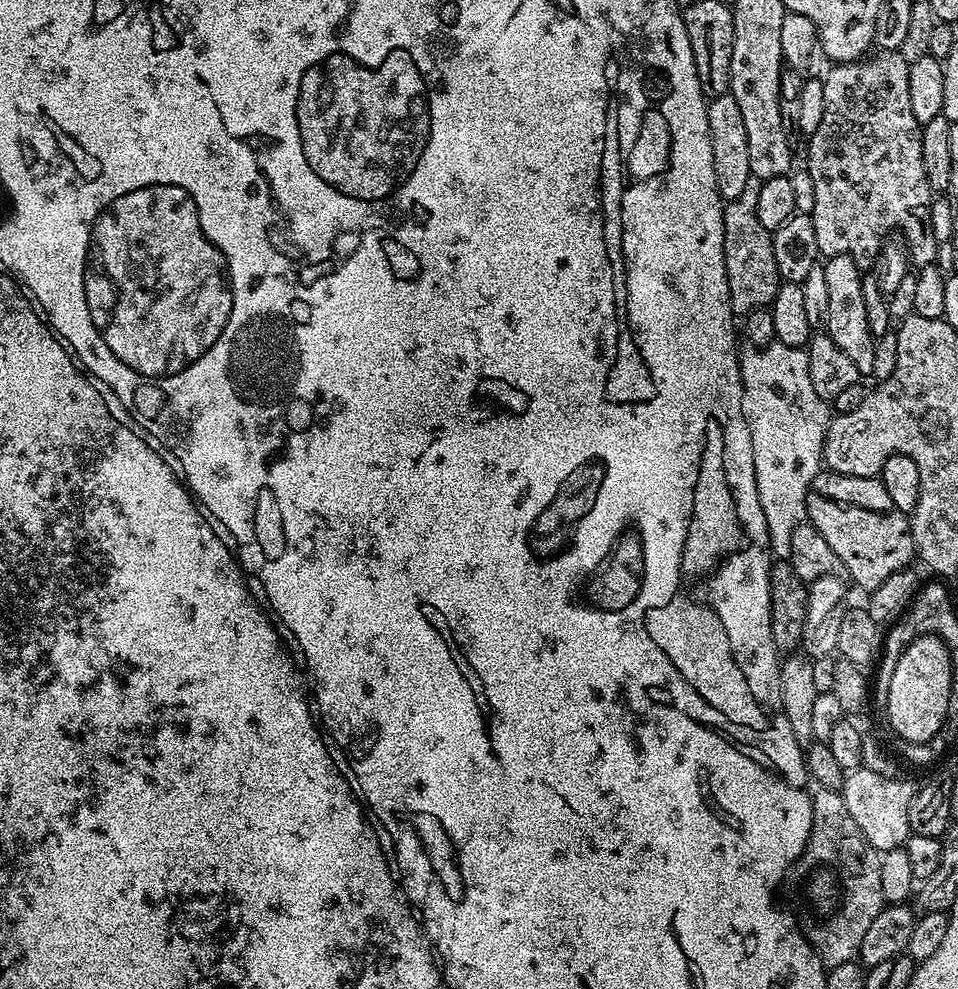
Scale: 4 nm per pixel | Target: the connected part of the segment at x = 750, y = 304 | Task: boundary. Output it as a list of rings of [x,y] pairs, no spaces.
[[[753,175],[746,182],[742,194],[724,204],[724,265],[732,311],[736,314],[769,307],[782,283],[778,262],[774,262],[772,233],[758,222],[759,189],[760,179]]]

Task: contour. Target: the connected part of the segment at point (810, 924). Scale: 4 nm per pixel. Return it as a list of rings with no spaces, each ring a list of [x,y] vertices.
[[[820,788],[817,793],[812,796],[810,838],[804,847],[804,855],[798,861],[798,868],[804,871],[804,885],[800,888],[800,896],[804,899],[804,917],[801,915],[798,923],[822,963],[833,968],[853,963],[859,957],[866,929],[886,907],[886,901],[882,894],[881,853],[866,842],[862,830],[858,830],[858,822],[850,818],[850,810],[846,810],[846,802],[840,792]]]

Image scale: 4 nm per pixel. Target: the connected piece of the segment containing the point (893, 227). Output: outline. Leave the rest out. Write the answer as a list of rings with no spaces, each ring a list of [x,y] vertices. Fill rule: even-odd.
[[[880,50],[875,54],[877,56],[869,55],[845,64],[833,63],[824,73],[822,91],[826,111],[822,114],[818,130],[814,130],[814,134],[806,140],[806,170],[810,178],[814,178],[814,210],[811,217],[821,257],[846,254],[854,258],[862,270],[871,269],[868,267],[877,263],[880,249],[893,234],[905,234],[912,229],[909,236],[912,245],[906,248],[909,256],[920,252],[920,248],[916,248],[916,240],[920,240],[920,244],[928,244],[924,236],[934,236],[930,222],[934,193],[926,178],[926,166],[922,166],[922,125],[918,118],[914,118],[914,109],[910,107],[909,62],[902,58],[899,50]]]

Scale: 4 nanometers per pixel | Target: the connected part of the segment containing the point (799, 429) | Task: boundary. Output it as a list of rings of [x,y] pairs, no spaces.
[[[773,342],[764,348],[748,346],[745,349],[745,352],[743,349],[739,353],[740,377],[744,387],[744,410],[754,446],[754,478],[758,486],[758,498],[762,502],[762,514],[766,514],[770,551],[776,560],[787,560],[790,538],[793,537],[794,530],[798,530],[798,526],[808,519],[806,498],[822,472],[830,404],[829,401],[818,398],[818,393],[814,391],[814,385],[810,382],[808,353],[804,348]]]

